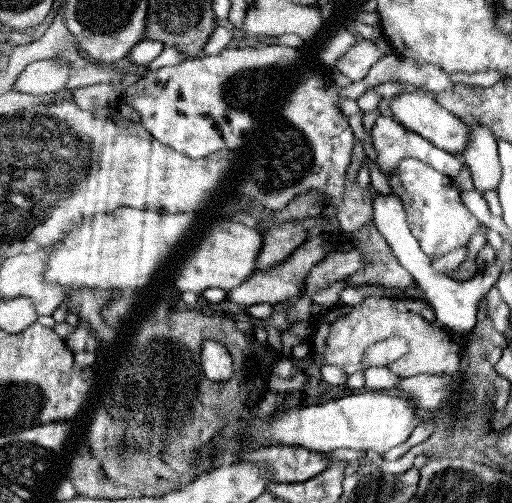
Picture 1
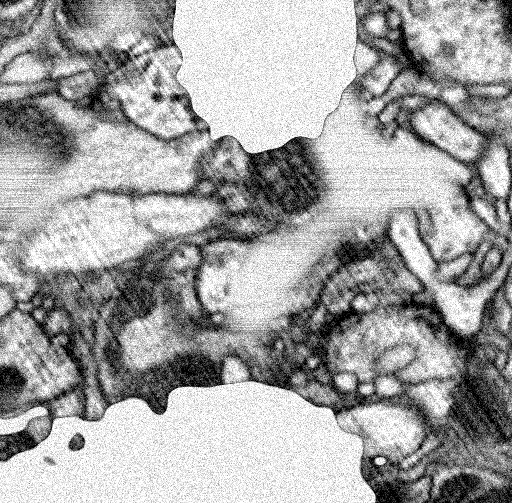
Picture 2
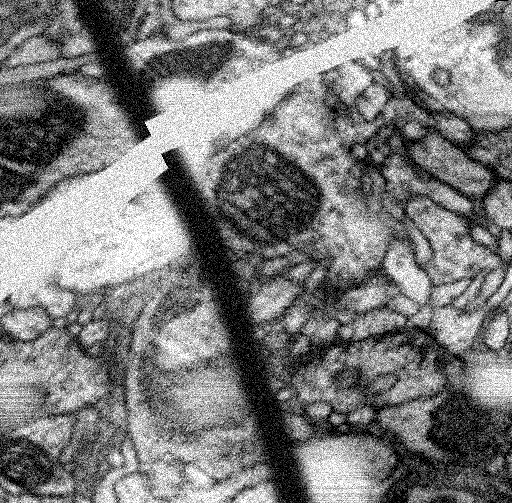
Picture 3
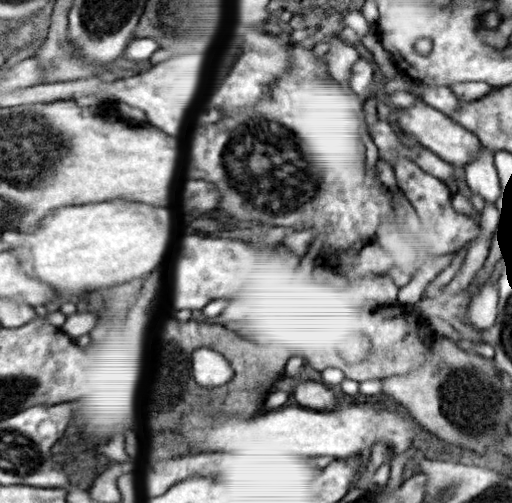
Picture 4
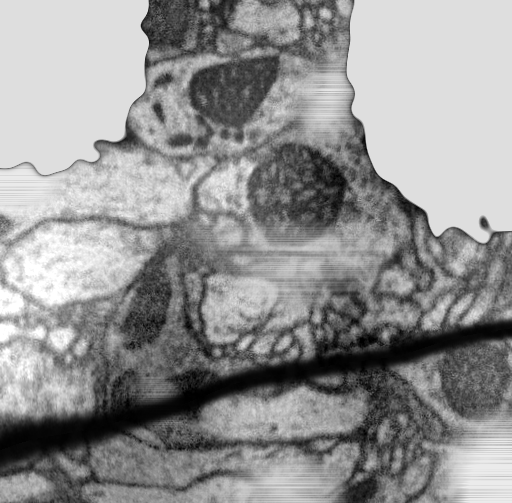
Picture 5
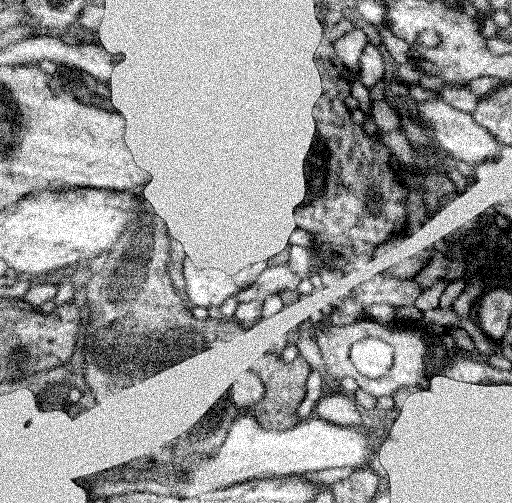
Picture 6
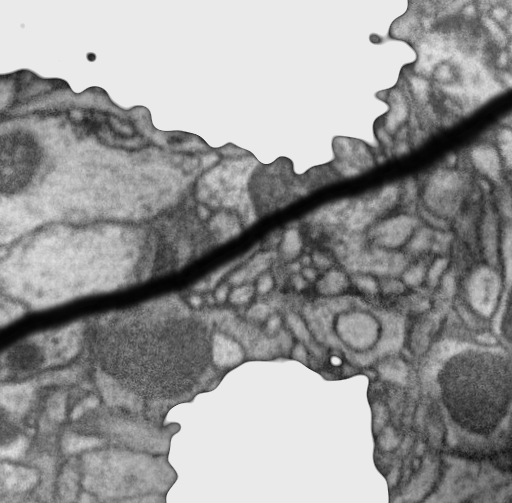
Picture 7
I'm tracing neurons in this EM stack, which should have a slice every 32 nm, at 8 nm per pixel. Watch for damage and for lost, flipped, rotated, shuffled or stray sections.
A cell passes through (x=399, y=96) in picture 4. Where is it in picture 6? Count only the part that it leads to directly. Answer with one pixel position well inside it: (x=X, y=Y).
(x=421, y=94)

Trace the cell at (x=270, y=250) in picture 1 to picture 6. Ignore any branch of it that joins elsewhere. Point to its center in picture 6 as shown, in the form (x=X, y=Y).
(x=276, y=278)

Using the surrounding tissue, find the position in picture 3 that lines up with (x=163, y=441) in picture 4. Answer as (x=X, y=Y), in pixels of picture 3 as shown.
(x=228, y=450)

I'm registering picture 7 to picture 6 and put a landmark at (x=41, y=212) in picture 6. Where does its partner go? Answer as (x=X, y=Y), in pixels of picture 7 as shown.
(x=59, y=246)

